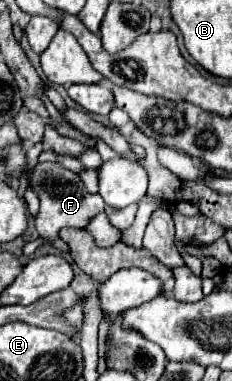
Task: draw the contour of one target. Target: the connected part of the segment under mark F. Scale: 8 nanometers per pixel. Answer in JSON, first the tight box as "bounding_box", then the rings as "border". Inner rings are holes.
{"bounding_box":[30,162,105,253],"border":[[[44,162],[38,164],[30,174],[30,184],[40,196],[40,212],[34,218],[36,230],[40,238],[44,238],[50,246],[54,246],[61,253],[69,253],[68,245],[59,236],[60,228],[72,226],[72,228],[84,228],[92,216],[105,210],[105,202],[99,193],[91,194],[84,188],[80,178],[66,170],[64,166],[56,162]]]}

